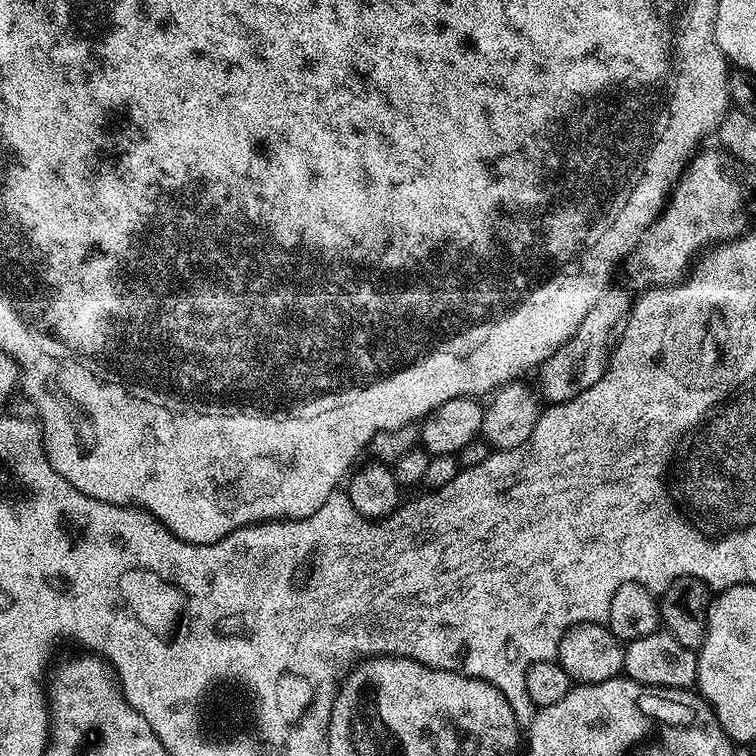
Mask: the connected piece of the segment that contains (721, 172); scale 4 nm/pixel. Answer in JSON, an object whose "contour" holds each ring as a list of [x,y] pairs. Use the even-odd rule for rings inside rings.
{"contour":[[[719,147],[706,148],[697,151],[689,160],[664,205],[664,211],[644,231],[636,249],[626,258],[628,276],[640,290],[681,283],[701,253],[713,246],[739,240],[749,231],[748,204],[744,201],[744,188],[736,177],[737,165],[733,157]]]}

